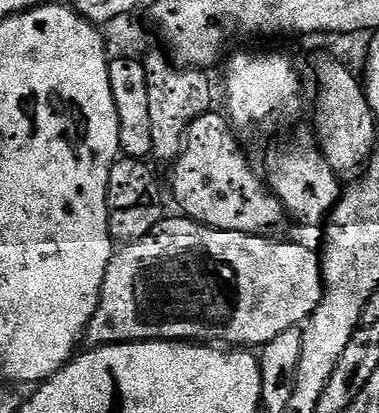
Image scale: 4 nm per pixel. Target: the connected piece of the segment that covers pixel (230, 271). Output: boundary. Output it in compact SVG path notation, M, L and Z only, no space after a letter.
M176 215L162 218L155 230L151 230L151 234L147 234L139 242L126 244L120 250L114 251L107 266L107 274L103 278L97 309L91 318L89 329L84 334L84 339L90 340L90 345L128 344L139 340L180 340L210 346L263 346L271 342L271 338L279 338L279 334L304 325L313 315L325 292L325 284L321 281L321 257L314 249L312 252L305 244L276 244L269 240L273 238L266 238L264 235L248 236L242 232L224 232L218 228L209 228L205 224L197 224L184 215Z

